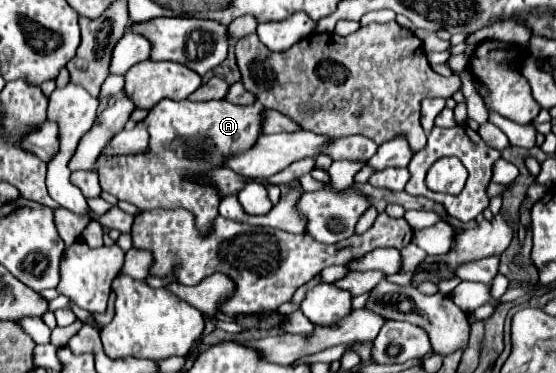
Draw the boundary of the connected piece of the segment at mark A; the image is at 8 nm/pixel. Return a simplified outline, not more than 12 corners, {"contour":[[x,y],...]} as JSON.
{"contour":[[164,99],[150,149],[100,157],[102,191],[140,211],[188,209],[220,195],[190,177],[242,153],[264,105]]}

